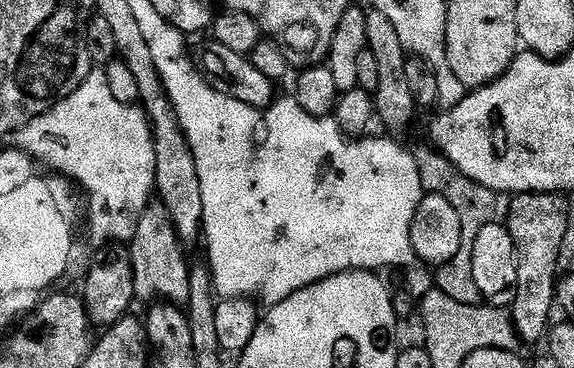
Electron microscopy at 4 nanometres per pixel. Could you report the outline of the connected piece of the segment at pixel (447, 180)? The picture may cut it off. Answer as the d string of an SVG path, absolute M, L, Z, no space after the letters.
M431 151L418 161L418 175L420 176L420 188L424 193L437 193L445 197L454 206L454 211L458 211L458 223L462 227L462 239L458 243L458 251L454 251L454 259L450 259L445 265L439 266L435 270L436 279L434 285L450 295L455 302L466 304L481 304L478 286L474 284L474 275L470 268L470 251L474 248L474 238L478 236L478 231L487 221L493 220L496 209L497 194L491 189L482 187L474 179L462 175L448 161L447 157L439 151Z

